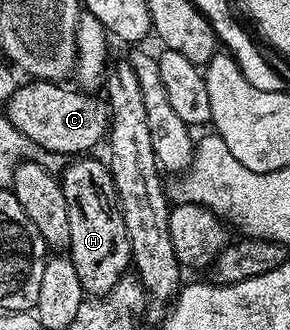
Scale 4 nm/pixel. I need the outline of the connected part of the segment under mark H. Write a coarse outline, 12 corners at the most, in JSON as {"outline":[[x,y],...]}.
{"outline":[[107,162],[63,168],[66,254],[82,289],[110,293],[130,237]]}

